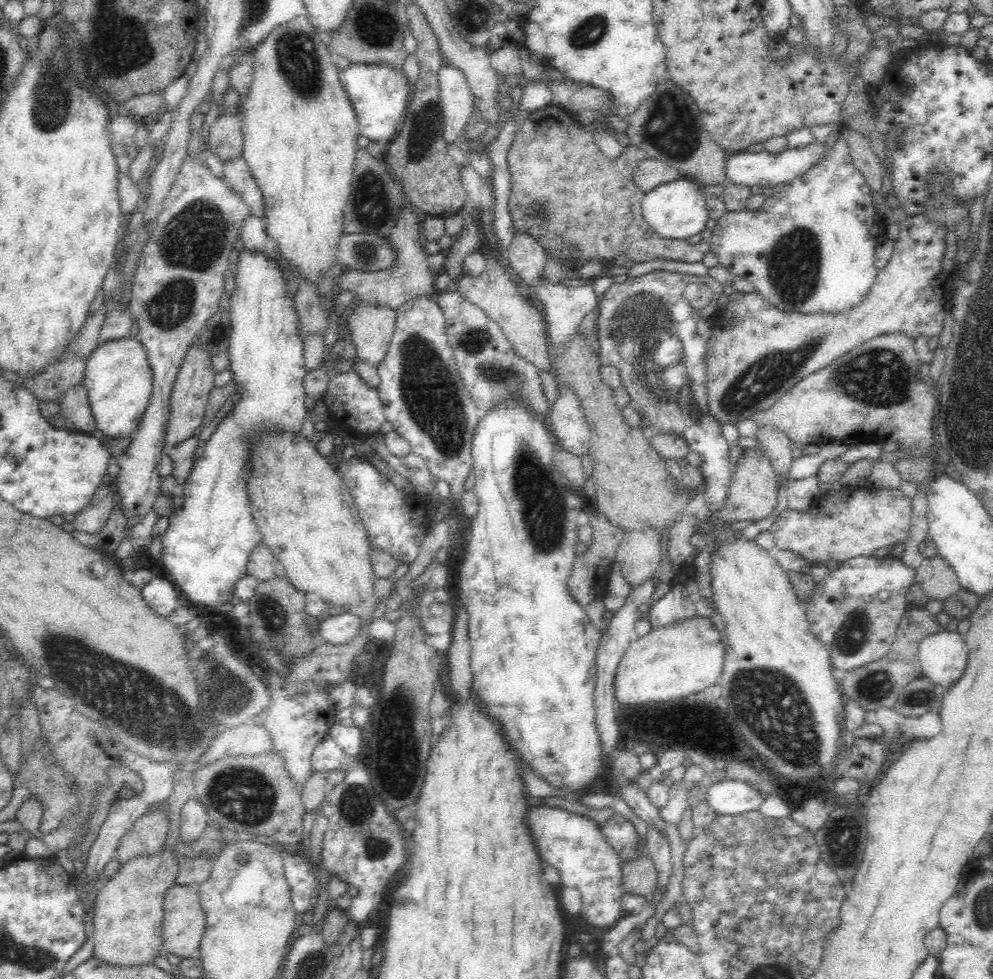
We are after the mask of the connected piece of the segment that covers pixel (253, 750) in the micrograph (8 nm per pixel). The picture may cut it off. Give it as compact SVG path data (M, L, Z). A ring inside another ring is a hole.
M239 726L234 730L219 732L210 742L210 746L198 760L189 767L195 771L204 765L208 766L224 756L235 757L240 755L254 756L270 752L272 741L268 731L262 726Z

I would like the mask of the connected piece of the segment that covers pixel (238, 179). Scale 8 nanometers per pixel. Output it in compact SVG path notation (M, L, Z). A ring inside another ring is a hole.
M242 156L230 161L224 161L222 177L229 186L233 188L245 202L246 206L254 213L254 217L264 217L264 201L262 201L262 191L258 188L248 164Z

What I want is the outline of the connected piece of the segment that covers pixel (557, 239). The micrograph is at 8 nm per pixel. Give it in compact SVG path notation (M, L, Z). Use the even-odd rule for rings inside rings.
M549 105L531 112L524 123L519 123L519 130L514 133L514 141L507 151L507 166L511 176L507 208L515 234L534 237L546 256L568 266L578 266L588 261L610 266L621 254L634 263L648 262L655 258L700 262L705 254L710 253L710 244L702 240L689 244L686 240L663 239L645 223L641 213L641 200L645 192L636 186L633 174L640 162L647 159L646 152L636 146L623 144L621 154L616 159L610 159L595 144L592 133L580 126L577 119L565 108Z

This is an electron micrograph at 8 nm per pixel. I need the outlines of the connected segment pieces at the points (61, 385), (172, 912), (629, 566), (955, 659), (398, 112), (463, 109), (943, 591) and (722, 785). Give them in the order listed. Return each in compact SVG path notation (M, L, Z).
M100 308L96 314L90 313L84 326L80 329L80 332L70 341L70 344L66 347L66 350L61 354L61 357L57 360L56 364L48 366L46 372L42 374L36 374L31 379L25 379L22 385L26 389L30 389L33 395L39 400L39 402L52 401L59 404L59 400L70 389L82 384L83 377L85 376L85 367L87 360L92 355L94 348L98 346L99 342L99 330L102 328L102 322L104 322L104 311Z
M188 885L170 886L163 897L163 948L181 959L198 950L206 919L199 903L199 893Z
M642 527L625 533L623 539L617 548L616 563L621 567L622 575L630 585L631 590L642 586L642 583L648 582L658 574L660 567L660 533L650 529L650 527Z
M957 631L941 632L926 636L917 652L923 676L944 688L962 676L969 658L969 651L962 634Z
M358 62L351 63L339 74L340 83L357 117L358 135L371 140L393 139L406 115L414 87L409 85L402 68L376 62Z
M447 62L438 70L438 79L445 139L446 143L454 143L467 123L475 118L472 91L468 87L465 74Z
M938 555L925 559L915 572L915 582L929 600L944 602L961 589L955 571Z
M723 778L707 788L704 800L718 815L735 815L756 811L765 797L748 783Z

